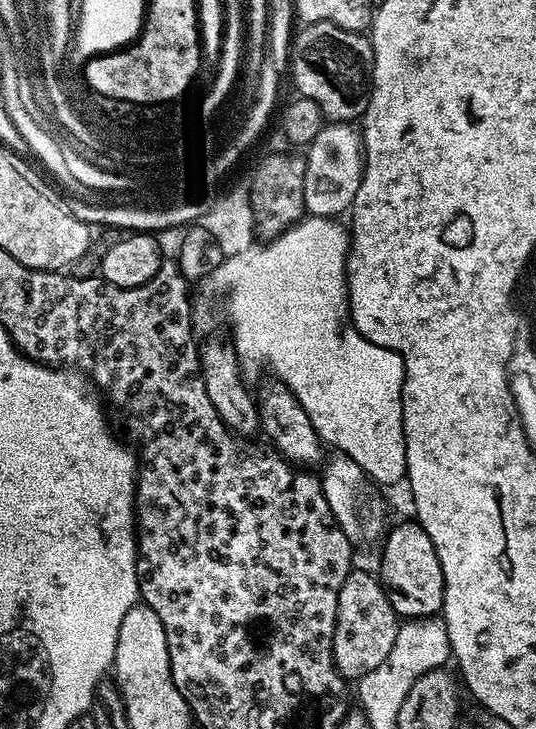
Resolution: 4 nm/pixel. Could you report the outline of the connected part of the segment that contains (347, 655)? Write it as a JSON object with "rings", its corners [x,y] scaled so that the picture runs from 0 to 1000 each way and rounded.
{"rings":[[[672,776],[659,778],[638,809],[631,809],[631,837],[619,877],[619,905],[644,934],[668,936],[690,919],[705,919],[728,897],[731,878],[746,863],[750,850],[741,845],[716,802],[700,789],[677,785]]]}

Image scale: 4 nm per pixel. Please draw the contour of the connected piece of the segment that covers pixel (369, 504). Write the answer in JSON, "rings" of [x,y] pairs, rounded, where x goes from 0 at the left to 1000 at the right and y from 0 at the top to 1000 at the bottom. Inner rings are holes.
{"rings":[[[619,623],[603,632],[601,643],[604,649],[595,649],[597,671],[604,675],[608,689],[627,712],[627,720],[646,733],[646,738],[666,753],[679,752],[685,746],[694,746],[711,739],[720,730],[720,717],[716,719],[716,686],[709,682],[711,671],[703,668],[692,656],[660,634],[651,626],[640,623]]]}

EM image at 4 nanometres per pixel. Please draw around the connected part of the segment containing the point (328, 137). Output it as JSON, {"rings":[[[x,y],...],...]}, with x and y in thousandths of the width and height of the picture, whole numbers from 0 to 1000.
{"rings":[[[612,167],[573,199],[567,214],[567,289],[573,295],[634,299],[655,287],[679,243],[679,189],[657,167]]]}

